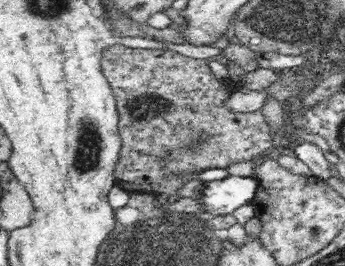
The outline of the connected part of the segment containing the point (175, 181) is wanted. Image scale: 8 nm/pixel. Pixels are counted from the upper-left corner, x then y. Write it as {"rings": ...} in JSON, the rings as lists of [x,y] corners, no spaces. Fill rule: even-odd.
{"rings":[[[115,43],[103,52],[102,68],[116,96],[118,131],[122,138],[122,148],[120,150],[120,159],[115,168],[114,180],[117,186],[121,186],[123,190],[127,190],[128,192],[141,192],[144,194],[155,192],[162,196],[179,194],[179,190],[181,190],[187,182],[191,182],[191,180],[195,178],[195,174],[199,174],[199,172],[209,170],[210,168],[229,168],[229,166],[239,164],[239,162],[256,163],[278,144],[278,139],[271,132],[270,126],[266,123],[264,114],[261,110],[241,113],[233,111],[227,107],[227,102],[229,101],[229,98],[231,98],[231,94],[244,88],[243,82],[237,82],[237,80],[233,82],[231,79],[229,82],[225,82],[225,80],[217,80],[213,68],[209,66],[209,59],[191,58],[189,56],[181,55],[169,48],[130,48],[124,44]]]}

